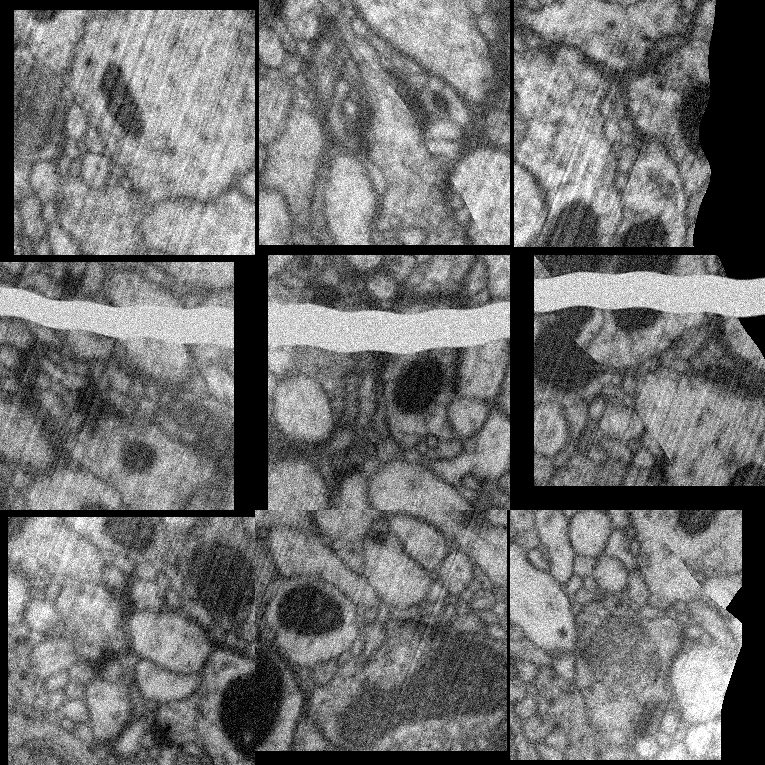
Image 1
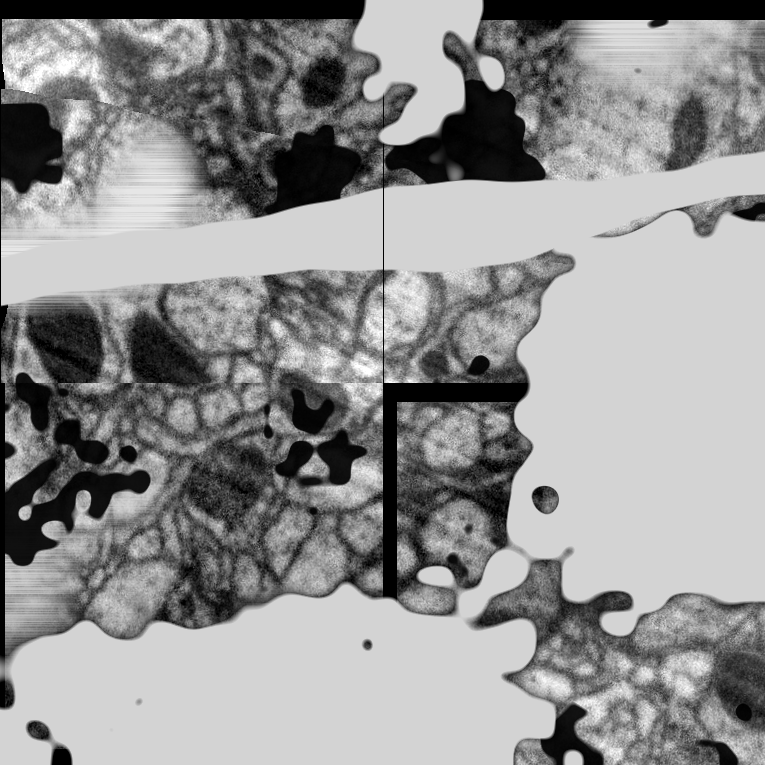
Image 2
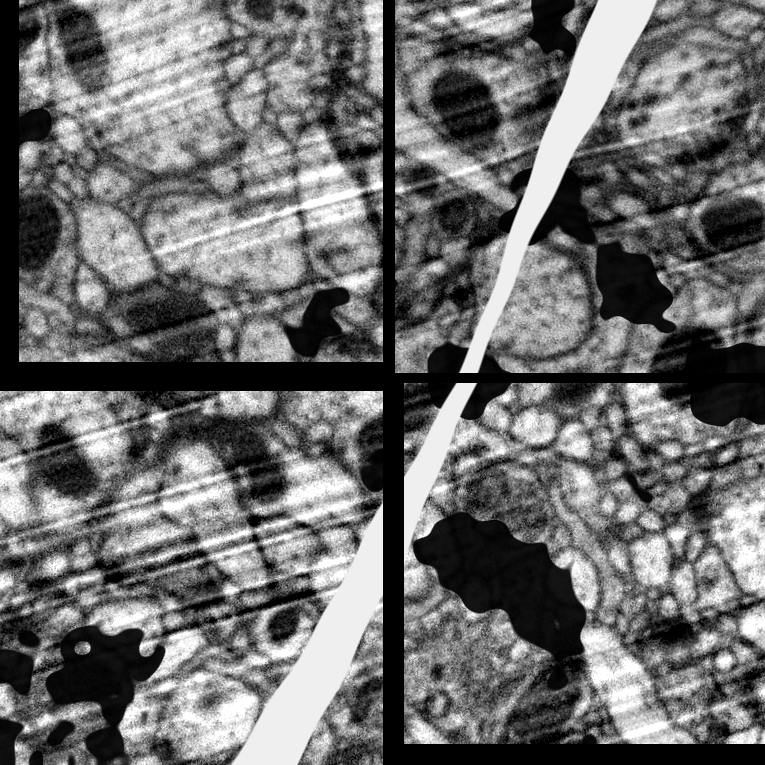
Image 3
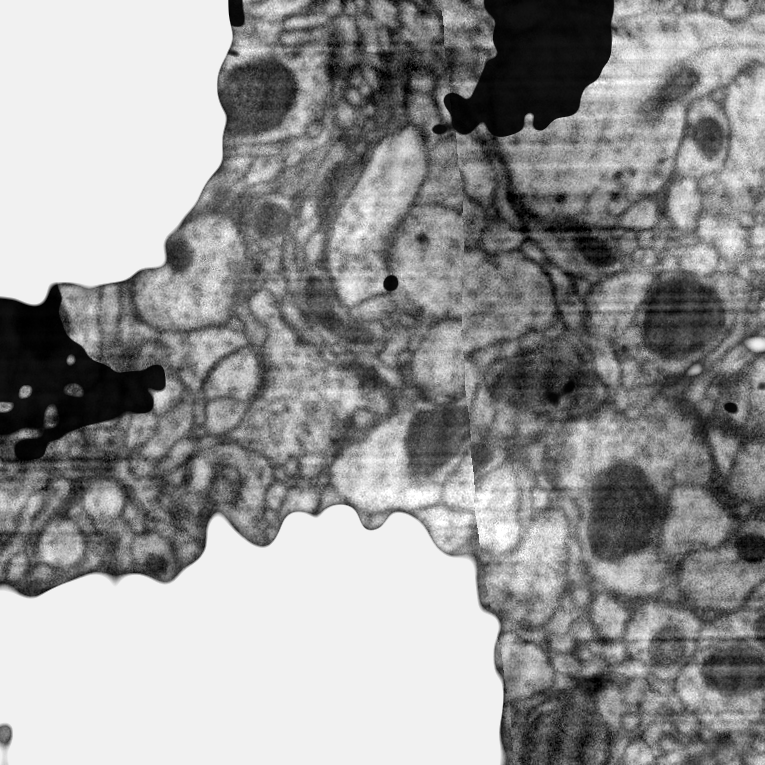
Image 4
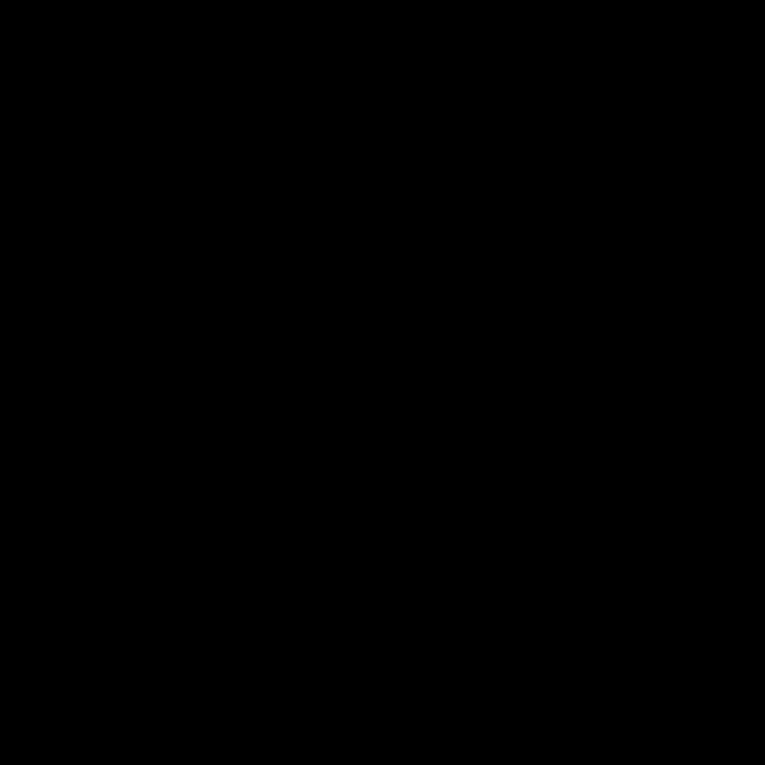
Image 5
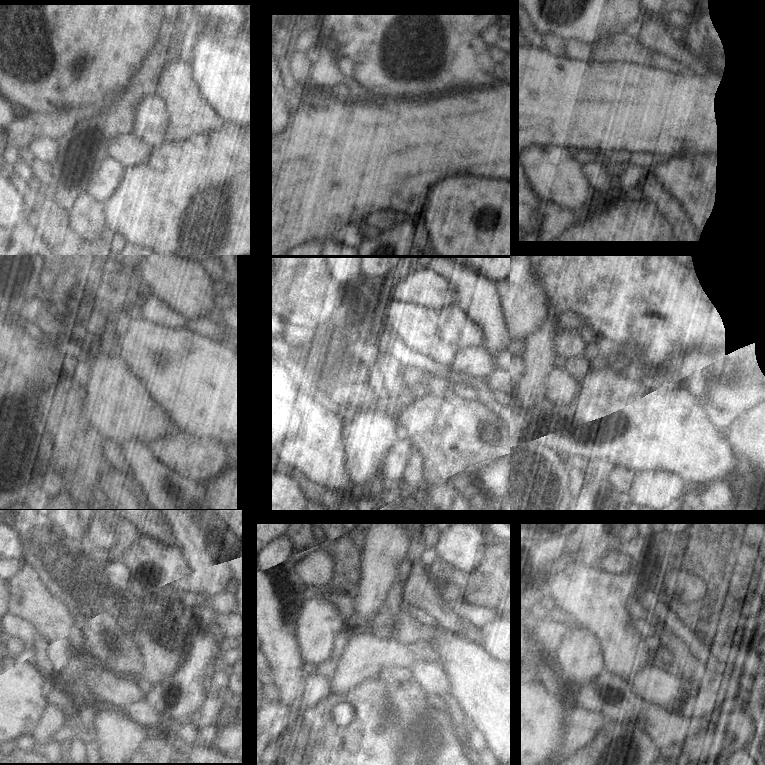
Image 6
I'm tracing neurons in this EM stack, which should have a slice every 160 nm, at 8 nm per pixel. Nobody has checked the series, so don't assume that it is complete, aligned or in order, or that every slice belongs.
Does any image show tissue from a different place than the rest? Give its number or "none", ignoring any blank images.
none

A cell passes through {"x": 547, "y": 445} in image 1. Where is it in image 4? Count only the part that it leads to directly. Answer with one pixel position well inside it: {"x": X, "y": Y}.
{"x": 141, "y": 424}

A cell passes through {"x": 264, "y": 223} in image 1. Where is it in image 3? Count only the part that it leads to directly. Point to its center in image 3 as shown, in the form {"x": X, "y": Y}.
{"x": 256, "y": 246}

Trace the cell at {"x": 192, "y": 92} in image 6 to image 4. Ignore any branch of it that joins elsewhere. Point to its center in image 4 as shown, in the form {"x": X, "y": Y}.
{"x": 451, "y": 182}

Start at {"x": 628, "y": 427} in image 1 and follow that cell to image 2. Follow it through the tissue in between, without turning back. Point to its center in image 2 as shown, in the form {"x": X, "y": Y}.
{"x": 320, "y": 385}

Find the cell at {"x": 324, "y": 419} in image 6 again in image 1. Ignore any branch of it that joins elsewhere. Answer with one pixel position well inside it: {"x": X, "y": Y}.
{"x": 400, "y": 583}

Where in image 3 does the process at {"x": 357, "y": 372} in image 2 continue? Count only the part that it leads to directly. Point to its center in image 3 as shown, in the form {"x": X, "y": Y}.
{"x": 359, "y": 311}

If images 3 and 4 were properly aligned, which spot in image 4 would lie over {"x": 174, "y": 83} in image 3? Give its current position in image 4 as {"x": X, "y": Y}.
{"x": 549, "y": 160}

